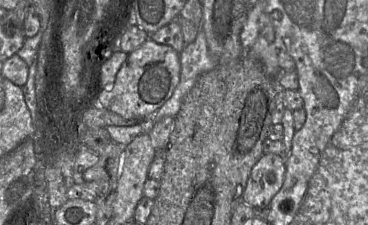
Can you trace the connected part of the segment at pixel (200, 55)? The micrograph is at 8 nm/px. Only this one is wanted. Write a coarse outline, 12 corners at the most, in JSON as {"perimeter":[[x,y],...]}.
{"perimeter":[[206,36],[179,53],[180,80],[172,96],[141,121],[147,133],[163,117],[175,117],[183,97],[205,72],[218,63]]}

